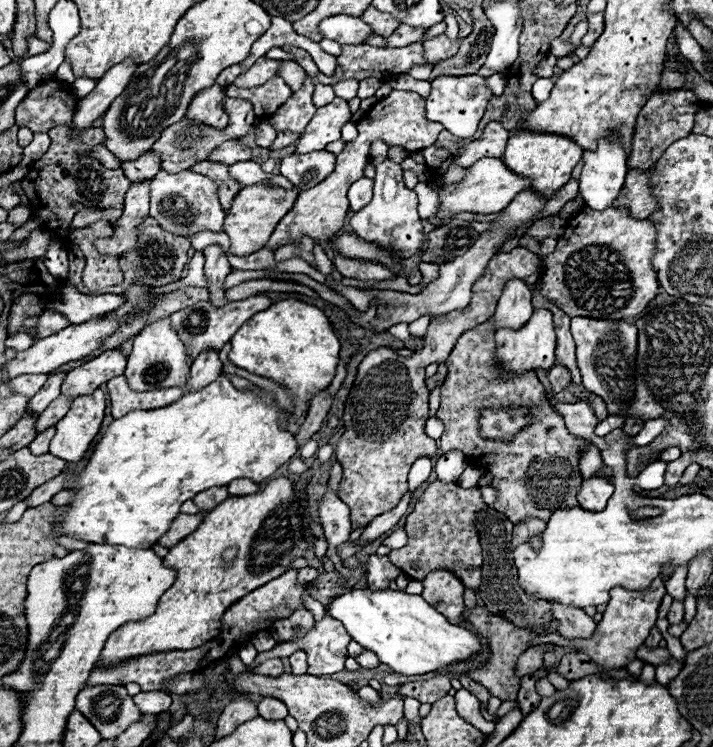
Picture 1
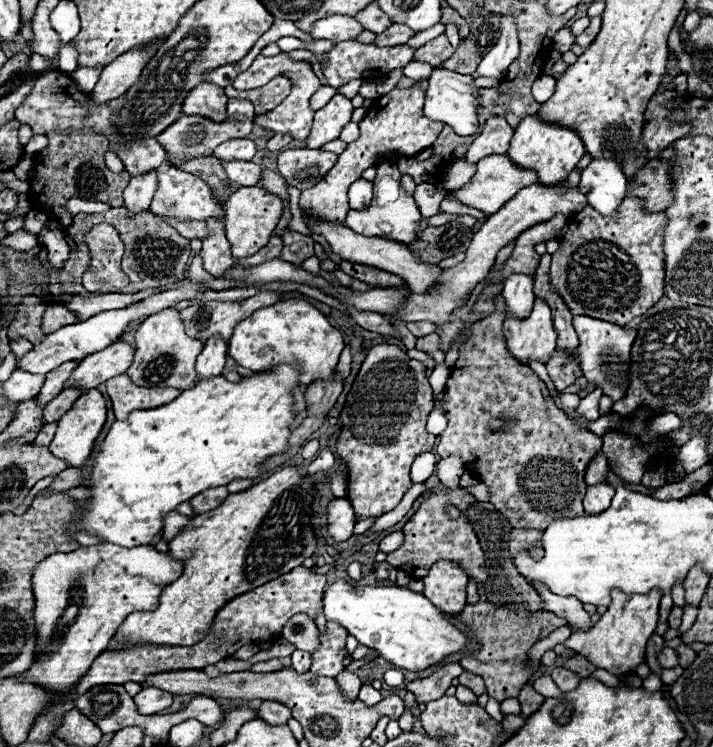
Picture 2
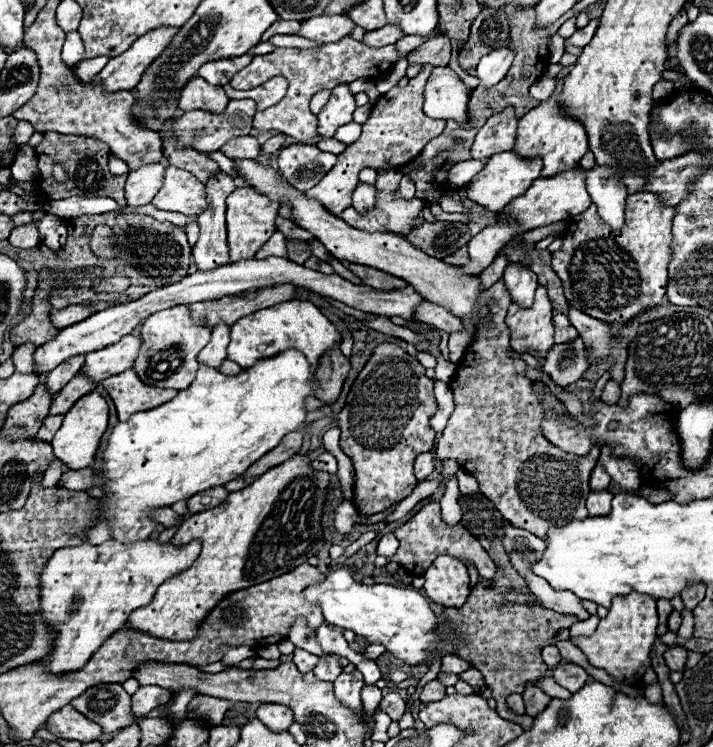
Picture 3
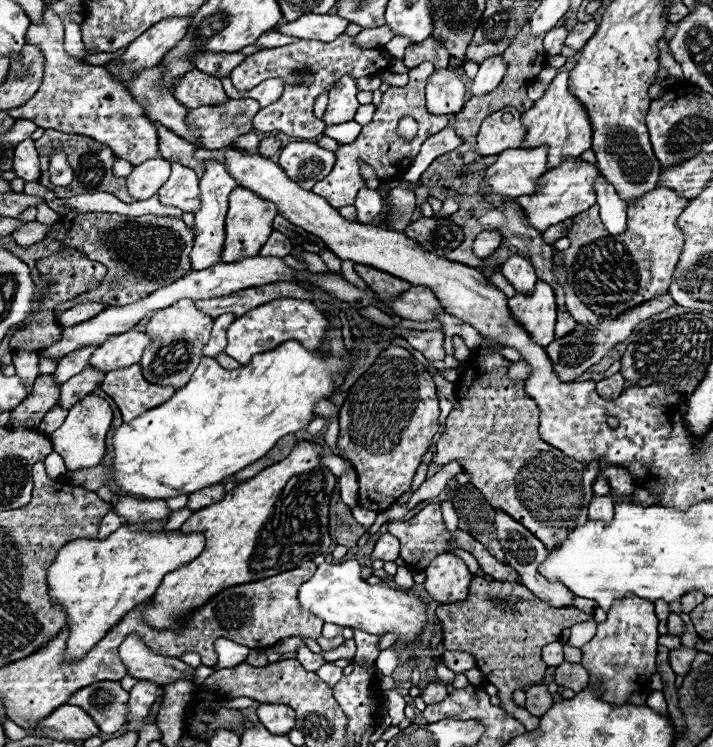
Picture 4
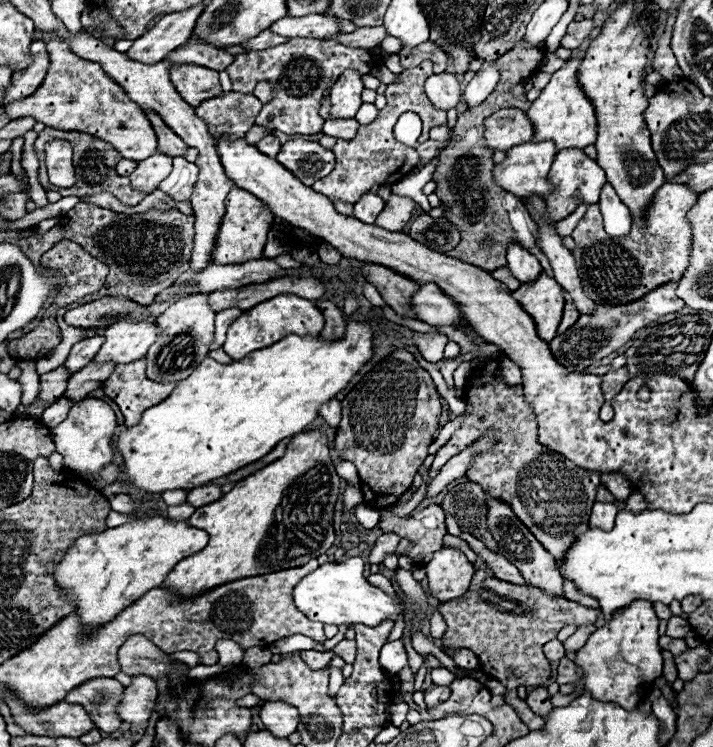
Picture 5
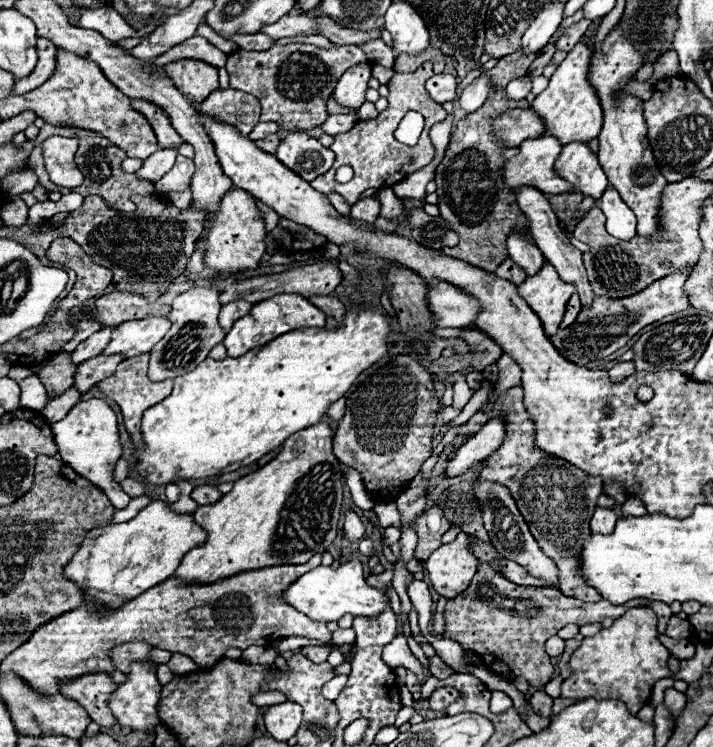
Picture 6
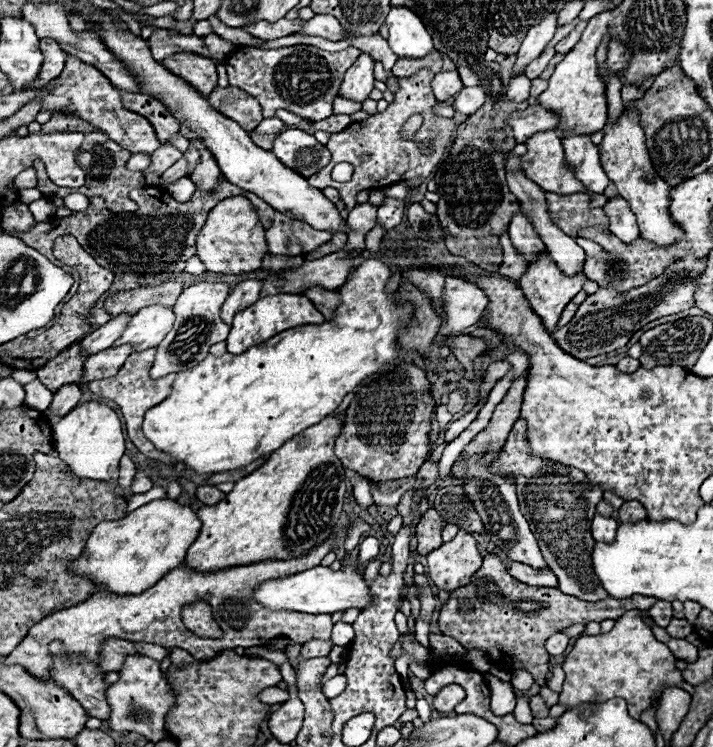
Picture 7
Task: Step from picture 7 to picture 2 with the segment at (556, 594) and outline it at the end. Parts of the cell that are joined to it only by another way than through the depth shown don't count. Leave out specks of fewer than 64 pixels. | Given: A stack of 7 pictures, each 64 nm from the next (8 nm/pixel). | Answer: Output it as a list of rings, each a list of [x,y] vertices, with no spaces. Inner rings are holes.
[[[478,602],[478,604],[466,604],[464,610],[454,618],[458,622],[462,622],[470,632],[470,636],[480,644],[478,656],[468,654],[462,658],[462,668],[466,672],[472,672],[476,676],[482,676],[482,680],[486,682],[488,688],[488,696],[496,698],[498,702],[506,700],[506,698],[516,698],[524,686],[524,682],[528,682],[534,676],[534,670],[524,668],[524,658],[526,652],[542,638],[546,638],[548,634],[552,634],[556,628],[566,626],[564,618],[558,618],[552,612],[536,612],[534,616],[530,616],[526,610],[510,610],[508,606],[504,608],[496,608],[490,602]]]

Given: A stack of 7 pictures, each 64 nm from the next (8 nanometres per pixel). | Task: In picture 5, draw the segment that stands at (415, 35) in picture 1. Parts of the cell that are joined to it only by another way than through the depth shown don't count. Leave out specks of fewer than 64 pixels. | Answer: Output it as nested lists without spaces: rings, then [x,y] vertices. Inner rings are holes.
[[[376,26],[376,28],[358,28],[356,32],[352,34],[336,34],[334,40],[340,40],[344,42],[346,46],[356,46],[356,48],[374,48],[378,44],[382,44],[382,40],[388,36],[386,28],[384,26]]]

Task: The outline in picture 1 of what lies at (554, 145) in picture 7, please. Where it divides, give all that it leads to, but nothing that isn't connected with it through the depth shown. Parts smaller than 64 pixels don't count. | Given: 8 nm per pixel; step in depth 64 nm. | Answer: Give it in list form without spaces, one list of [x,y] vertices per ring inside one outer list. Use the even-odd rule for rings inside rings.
[[[480,158],[478,162],[474,162],[468,168],[468,174],[456,184],[446,184],[442,176],[434,176],[432,180],[426,180],[424,184],[438,190],[438,194],[440,194],[438,212],[434,216],[430,216],[428,222],[434,224],[434,226],[442,226],[442,220],[454,218],[456,214],[462,214],[462,212],[472,212],[472,214],[496,214],[496,212],[502,212],[520,190],[530,186],[530,180],[526,180],[526,178],[514,174],[512,170],[508,170],[502,164],[500,158]]]

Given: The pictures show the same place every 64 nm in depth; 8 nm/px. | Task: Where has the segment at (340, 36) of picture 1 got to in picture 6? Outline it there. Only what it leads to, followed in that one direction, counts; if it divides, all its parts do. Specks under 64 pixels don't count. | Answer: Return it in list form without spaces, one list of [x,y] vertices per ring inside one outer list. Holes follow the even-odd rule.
[[[284,16],[278,22],[264,26],[260,32],[272,36],[272,38],[288,38],[288,36],[312,36],[318,32],[316,16]]]

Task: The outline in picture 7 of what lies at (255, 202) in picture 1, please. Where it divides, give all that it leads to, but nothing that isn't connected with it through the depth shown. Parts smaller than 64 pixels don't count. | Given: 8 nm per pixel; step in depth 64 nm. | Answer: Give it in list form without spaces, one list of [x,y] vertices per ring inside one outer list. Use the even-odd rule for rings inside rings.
[[[242,194],[220,200],[208,214],[208,220],[196,240],[196,254],[206,264],[206,268],[216,274],[254,272],[262,266],[262,258],[266,256],[266,252],[268,250],[264,240],[264,228],[260,224],[258,212],[252,202]]]

